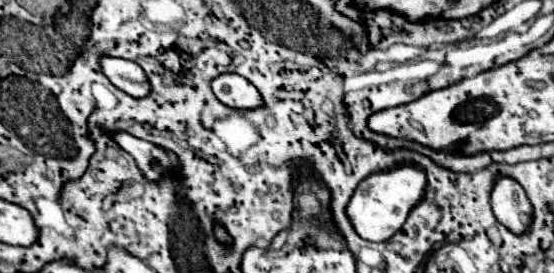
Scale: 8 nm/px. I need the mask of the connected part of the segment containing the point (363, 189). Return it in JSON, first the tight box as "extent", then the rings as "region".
{"extent":[347,164,427,242],"region":[[[397,164],[395,168],[387,170],[387,172],[373,172],[371,176],[367,176],[355,190],[349,206],[347,206],[347,214],[355,226],[355,230],[359,232],[361,238],[371,238],[373,242],[383,242],[389,240],[407,220],[409,212],[419,204],[419,200],[423,200],[423,192],[427,190],[427,174],[423,172],[423,168],[415,166],[415,164]]]}

